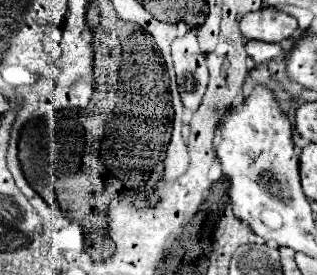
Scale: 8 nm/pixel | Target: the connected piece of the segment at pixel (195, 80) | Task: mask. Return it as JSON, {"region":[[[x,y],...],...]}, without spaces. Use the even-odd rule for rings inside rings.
{"region":[[[191,28],[183,38],[177,38],[171,46],[179,94],[191,112],[201,104],[201,98],[207,88],[207,62],[205,54],[199,48],[197,34]]]}

